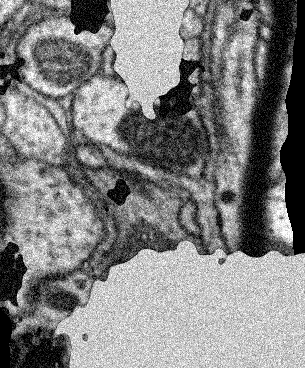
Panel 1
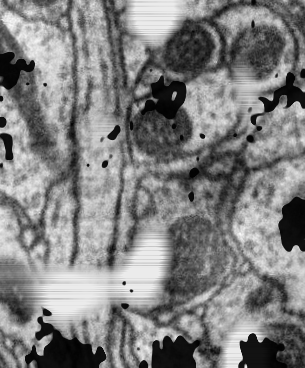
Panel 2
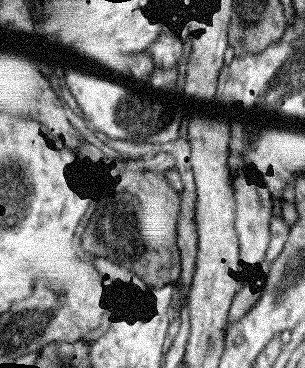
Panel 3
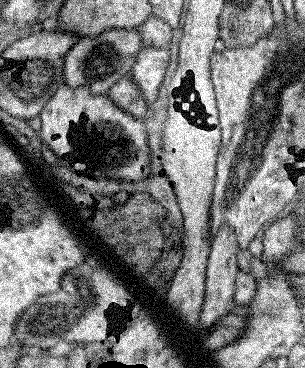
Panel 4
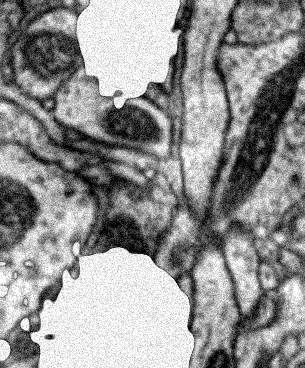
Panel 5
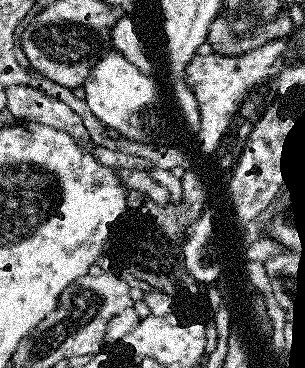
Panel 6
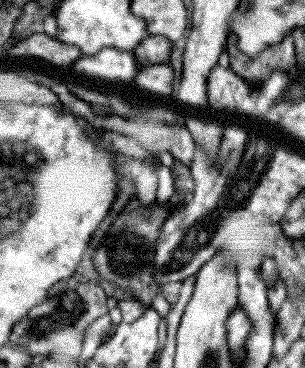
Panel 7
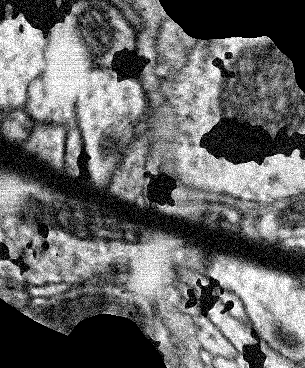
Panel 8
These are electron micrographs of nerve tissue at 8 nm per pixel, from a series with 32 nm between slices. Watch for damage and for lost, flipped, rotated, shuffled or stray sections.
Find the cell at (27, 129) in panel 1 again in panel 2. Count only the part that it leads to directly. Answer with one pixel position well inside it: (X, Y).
(288, 130)

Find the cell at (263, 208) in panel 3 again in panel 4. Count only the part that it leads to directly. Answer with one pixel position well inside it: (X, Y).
(224, 250)

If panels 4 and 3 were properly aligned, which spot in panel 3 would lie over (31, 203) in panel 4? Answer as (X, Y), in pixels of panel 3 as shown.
(18, 202)

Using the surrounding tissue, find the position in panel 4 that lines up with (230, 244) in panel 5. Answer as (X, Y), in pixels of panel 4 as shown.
(215, 256)

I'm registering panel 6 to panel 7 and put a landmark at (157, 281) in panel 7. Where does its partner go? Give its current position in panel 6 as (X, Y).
(190, 280)

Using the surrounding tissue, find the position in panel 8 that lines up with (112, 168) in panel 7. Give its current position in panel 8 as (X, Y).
(180, 157)

